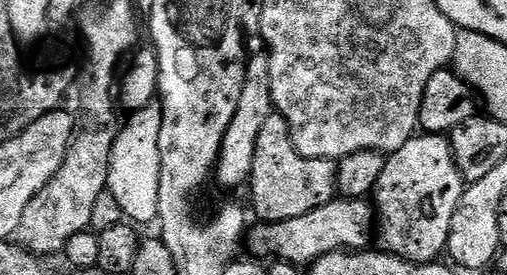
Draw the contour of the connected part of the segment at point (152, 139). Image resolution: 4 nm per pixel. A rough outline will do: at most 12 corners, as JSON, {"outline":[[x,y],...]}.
{"outline":[[159,116],[118,129],[107,187],[136,225],[159,219]]}

